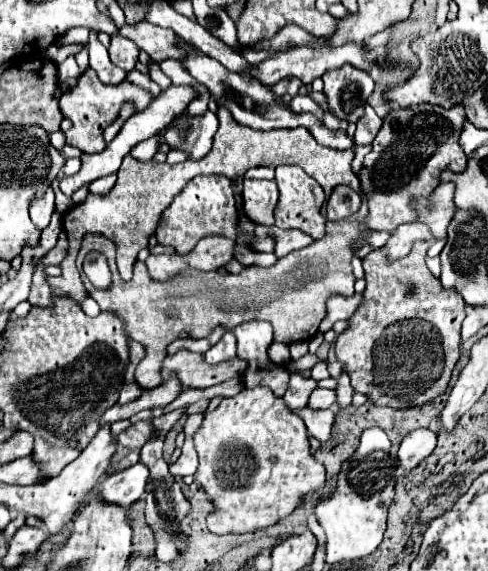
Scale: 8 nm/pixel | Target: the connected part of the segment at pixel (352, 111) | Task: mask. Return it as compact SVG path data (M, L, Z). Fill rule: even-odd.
M343 66L325 72L323 82L323 92L333 112L347 122L357 122L363 116L367 98L373 92L371 76L363 70L355 70L353 66Z

